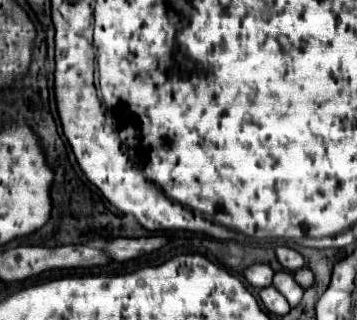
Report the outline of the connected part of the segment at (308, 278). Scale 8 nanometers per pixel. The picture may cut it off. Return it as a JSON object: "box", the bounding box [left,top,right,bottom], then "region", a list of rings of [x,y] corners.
{"box":[293,267,315,289],"region":[[[303,267],[303,269],[295,271],[295,273],[293,273],[293,277],[295,277],[295,281],[297,281],[303,289],[309,289],[309,287],[313,285],[313,281],[315,281],[315,277],[313,277],[311,269],[307,269],[307,267]]]}

